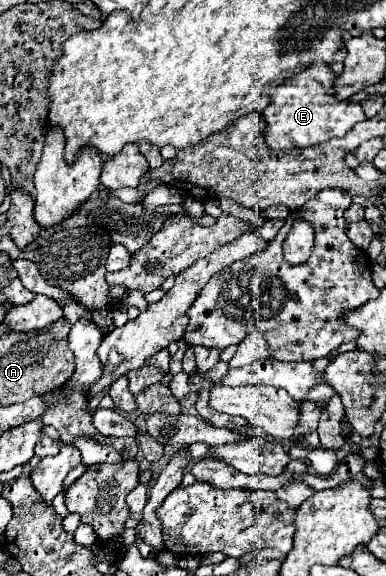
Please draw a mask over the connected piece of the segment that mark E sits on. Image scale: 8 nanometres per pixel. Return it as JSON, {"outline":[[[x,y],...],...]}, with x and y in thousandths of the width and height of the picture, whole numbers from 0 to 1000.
{"outline":[[[806,109],[775,130],[744,137],[702,158],[702,179],[681,193],[681,207],[692,214],[687,241],[702,259],[764,259],[837,248],[858,238],[889,238],[920,214],[951,207],[930,179],[873,175],[852,165],[863,151],[868,127],[837,109]]]}

